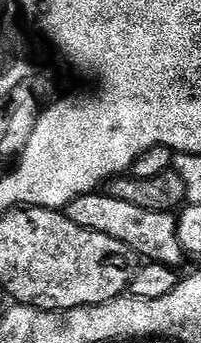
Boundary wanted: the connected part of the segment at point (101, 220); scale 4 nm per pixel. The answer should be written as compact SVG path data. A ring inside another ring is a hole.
M96 190L73 198L65 209L69 222L85 226L85 230L97 230L97 234L109 234L117 242L125 242L144 261L153 264L179 266L185 260L185 253L179 241L179 222L175 212L144 210L142 206L132 206L121 202L121 198L108 196L106 191Z

